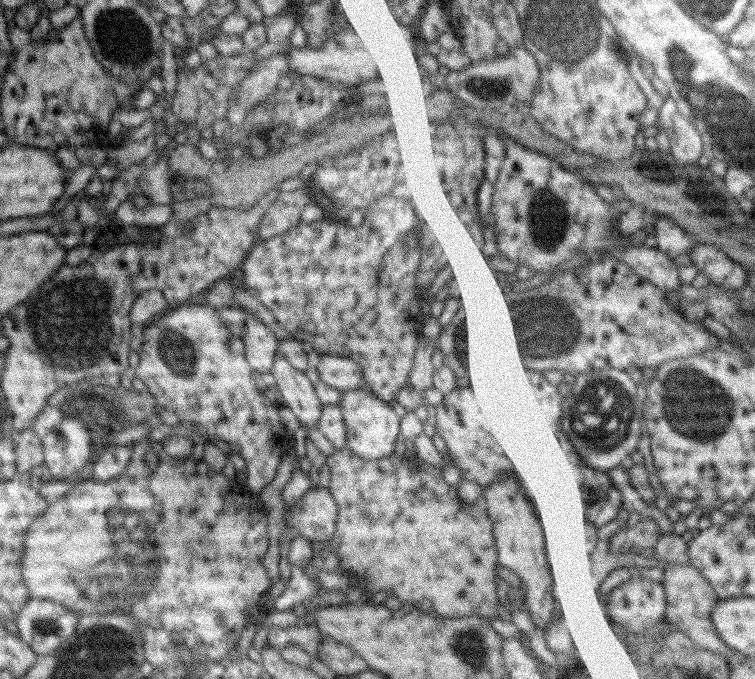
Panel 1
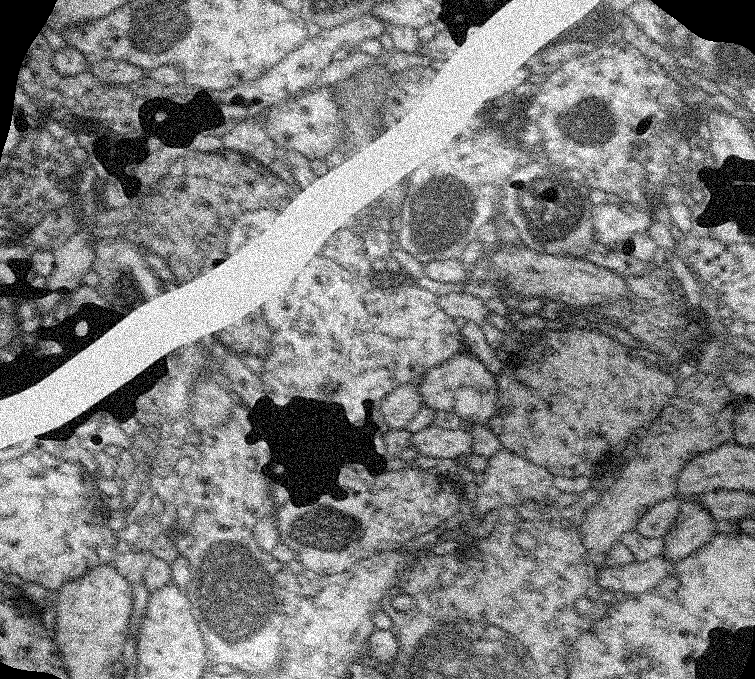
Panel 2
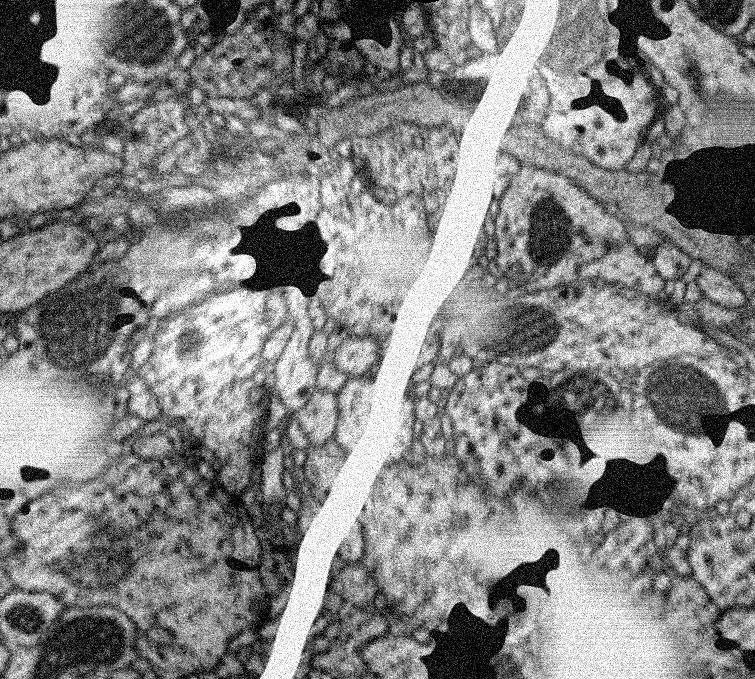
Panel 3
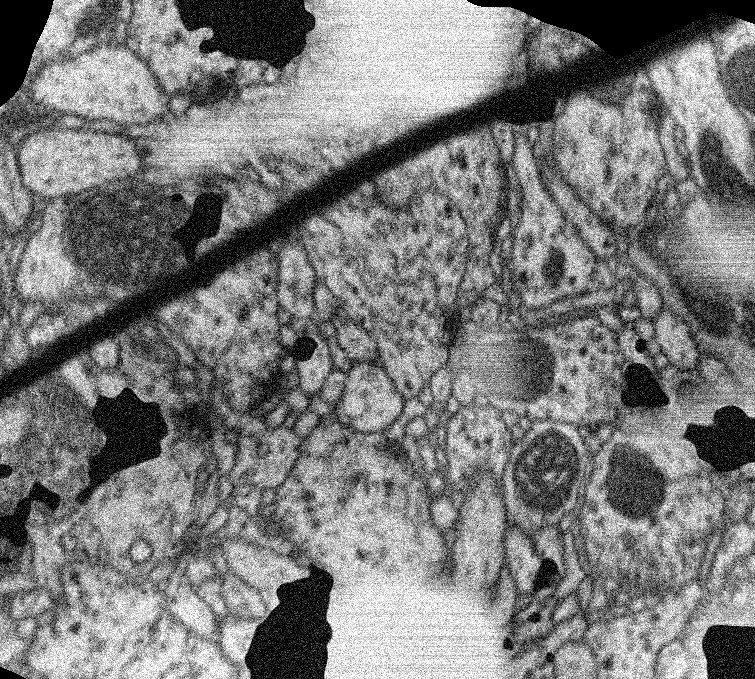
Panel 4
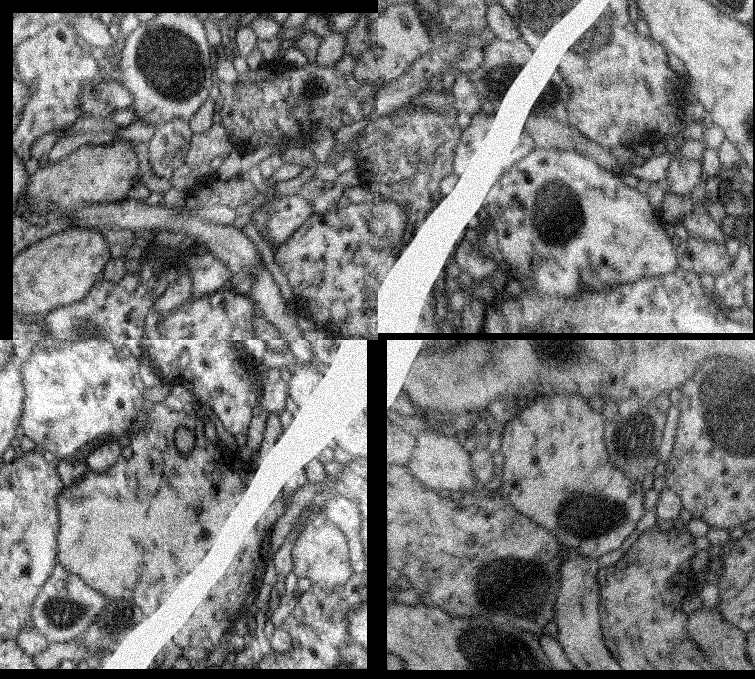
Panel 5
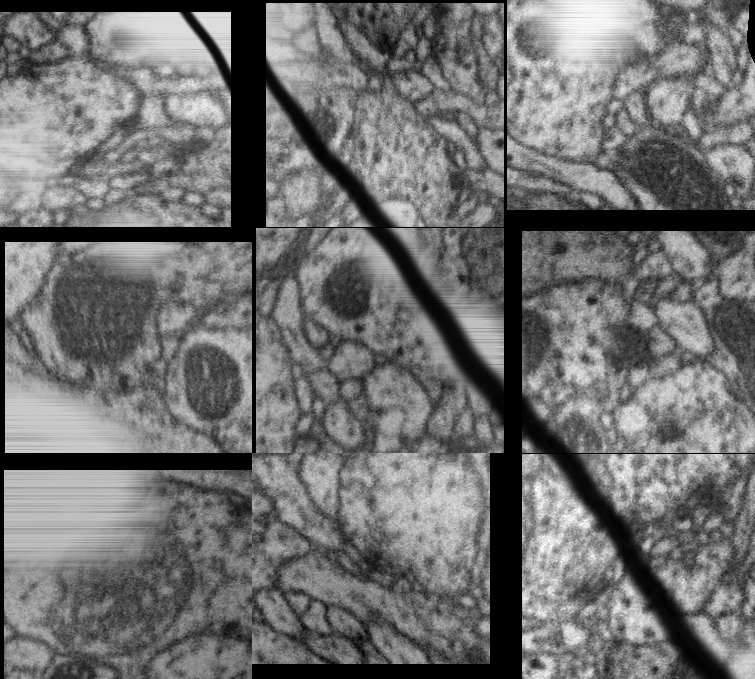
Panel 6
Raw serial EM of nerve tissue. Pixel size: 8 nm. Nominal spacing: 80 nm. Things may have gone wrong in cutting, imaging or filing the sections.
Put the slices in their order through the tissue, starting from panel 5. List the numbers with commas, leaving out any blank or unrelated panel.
5, 3, 1, 4, 2, 6

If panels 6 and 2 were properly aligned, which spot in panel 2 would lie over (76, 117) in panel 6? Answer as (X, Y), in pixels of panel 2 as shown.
(53, 500)

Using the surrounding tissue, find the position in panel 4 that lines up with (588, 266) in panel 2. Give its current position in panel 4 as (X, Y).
(499, 528)

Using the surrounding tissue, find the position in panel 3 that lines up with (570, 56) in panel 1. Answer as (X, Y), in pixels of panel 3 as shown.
(576, 68)

